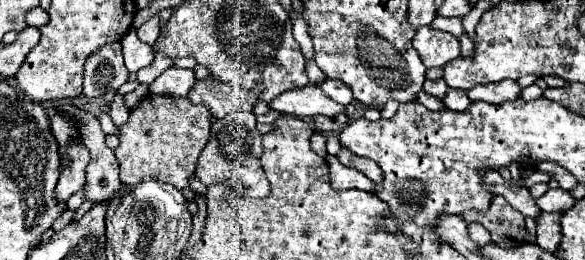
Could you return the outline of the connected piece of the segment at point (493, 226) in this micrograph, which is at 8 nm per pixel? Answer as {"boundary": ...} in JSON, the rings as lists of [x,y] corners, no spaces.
{"boundary":[[[494,196],[486,212],[470,210],[464,212],[460,218],[466,222],[482,224],[492,234],[492,240],[496,244],[522,244],[522,240],[518,240],[518,228],[524,228],[524,216],[516,208],[512,208],[502,196]]]}

